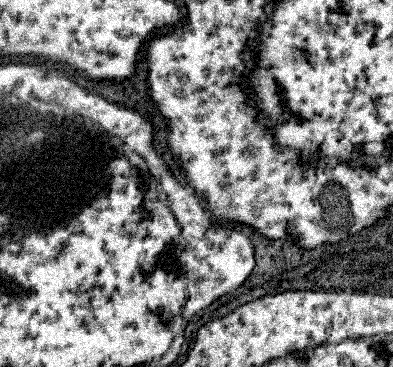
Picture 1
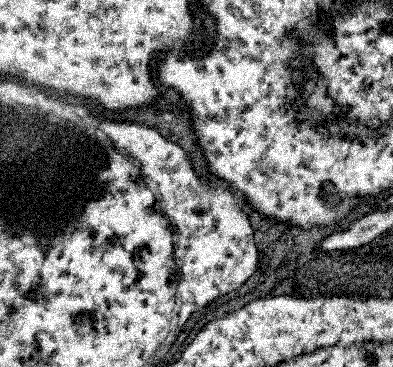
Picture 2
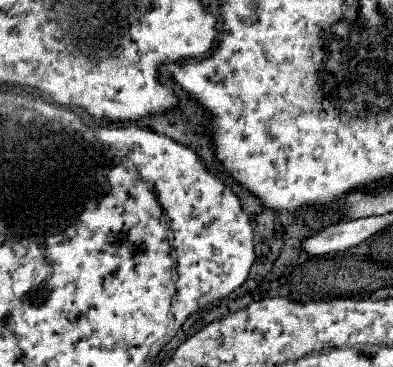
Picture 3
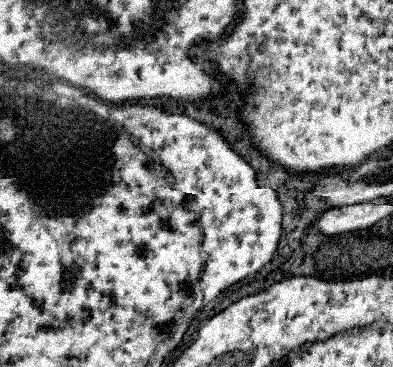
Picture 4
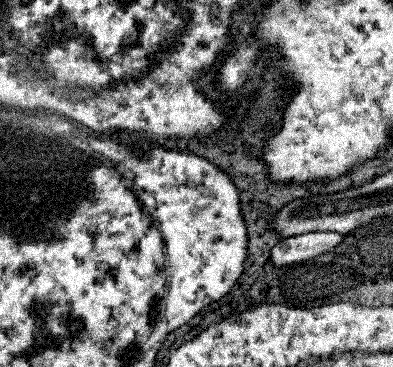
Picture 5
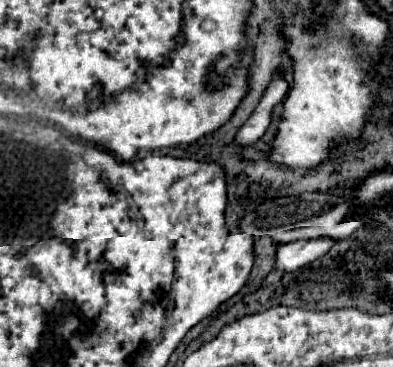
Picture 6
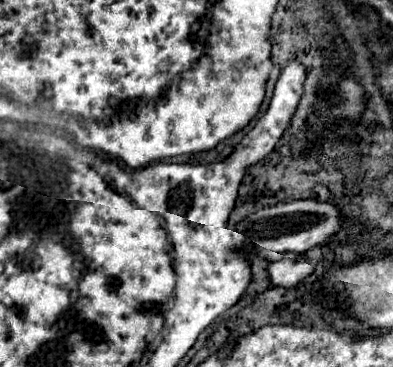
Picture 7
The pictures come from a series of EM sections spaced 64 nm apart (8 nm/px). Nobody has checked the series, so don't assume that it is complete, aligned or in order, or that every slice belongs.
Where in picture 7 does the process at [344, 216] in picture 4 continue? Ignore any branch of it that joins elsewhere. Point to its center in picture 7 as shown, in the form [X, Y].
[284, 273]

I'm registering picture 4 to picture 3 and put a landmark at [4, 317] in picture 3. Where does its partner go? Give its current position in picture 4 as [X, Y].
[35, 292]

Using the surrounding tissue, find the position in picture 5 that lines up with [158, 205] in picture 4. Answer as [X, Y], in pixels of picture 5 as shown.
[127, 230]

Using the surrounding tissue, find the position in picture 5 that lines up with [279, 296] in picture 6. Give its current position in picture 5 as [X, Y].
[267, 296]

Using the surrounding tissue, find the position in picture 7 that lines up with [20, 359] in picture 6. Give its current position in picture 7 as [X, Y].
[21, 364]

